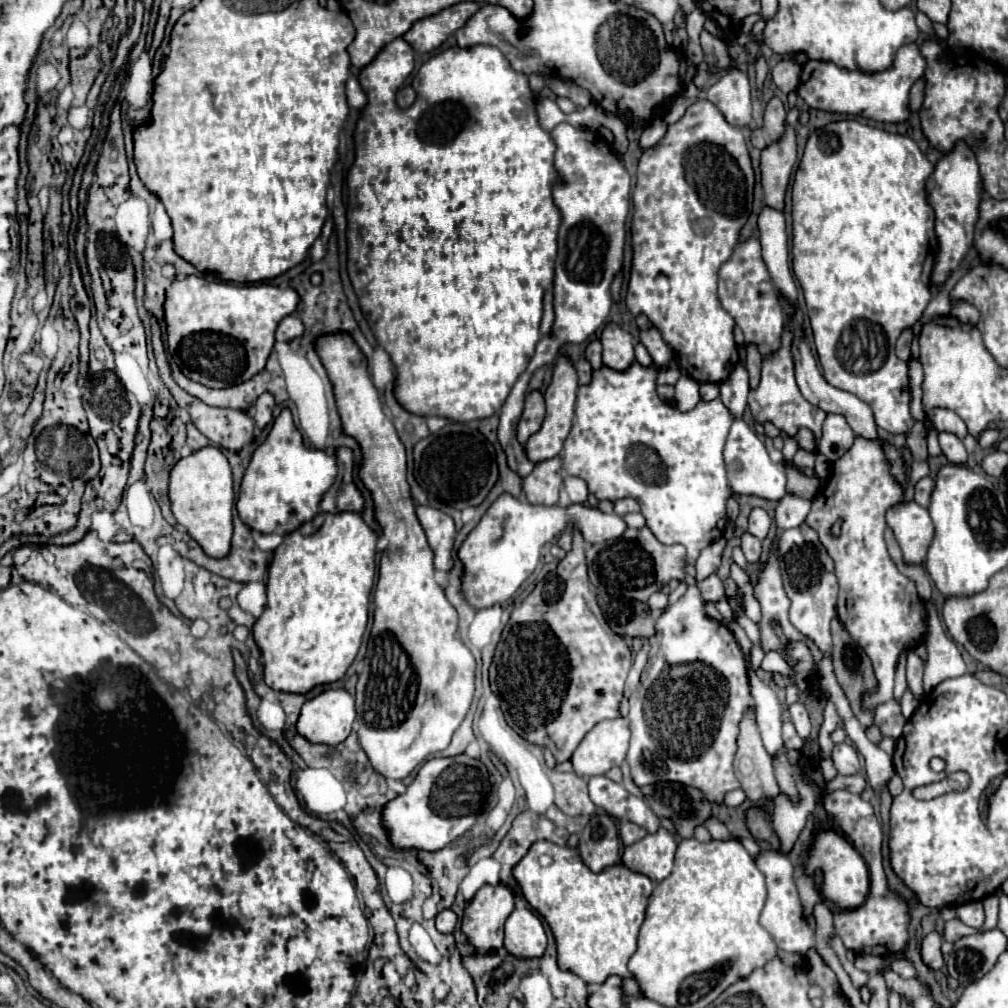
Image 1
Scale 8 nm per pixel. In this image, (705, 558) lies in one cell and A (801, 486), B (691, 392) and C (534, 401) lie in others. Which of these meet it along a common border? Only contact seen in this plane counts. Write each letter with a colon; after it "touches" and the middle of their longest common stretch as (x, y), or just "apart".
A: apart
B: apart
C: apart

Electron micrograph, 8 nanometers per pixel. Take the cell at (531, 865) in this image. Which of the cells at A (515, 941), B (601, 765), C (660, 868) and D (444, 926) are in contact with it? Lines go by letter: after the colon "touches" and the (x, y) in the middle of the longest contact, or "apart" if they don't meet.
A: touches (536, 911)
B: apart
C: touches (639, 872)
D: apart

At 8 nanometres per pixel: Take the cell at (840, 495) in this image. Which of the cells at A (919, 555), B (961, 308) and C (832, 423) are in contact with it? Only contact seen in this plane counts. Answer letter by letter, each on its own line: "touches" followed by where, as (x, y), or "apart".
A: touches (886, 511)
B: apart
C: touches (846, 451)

